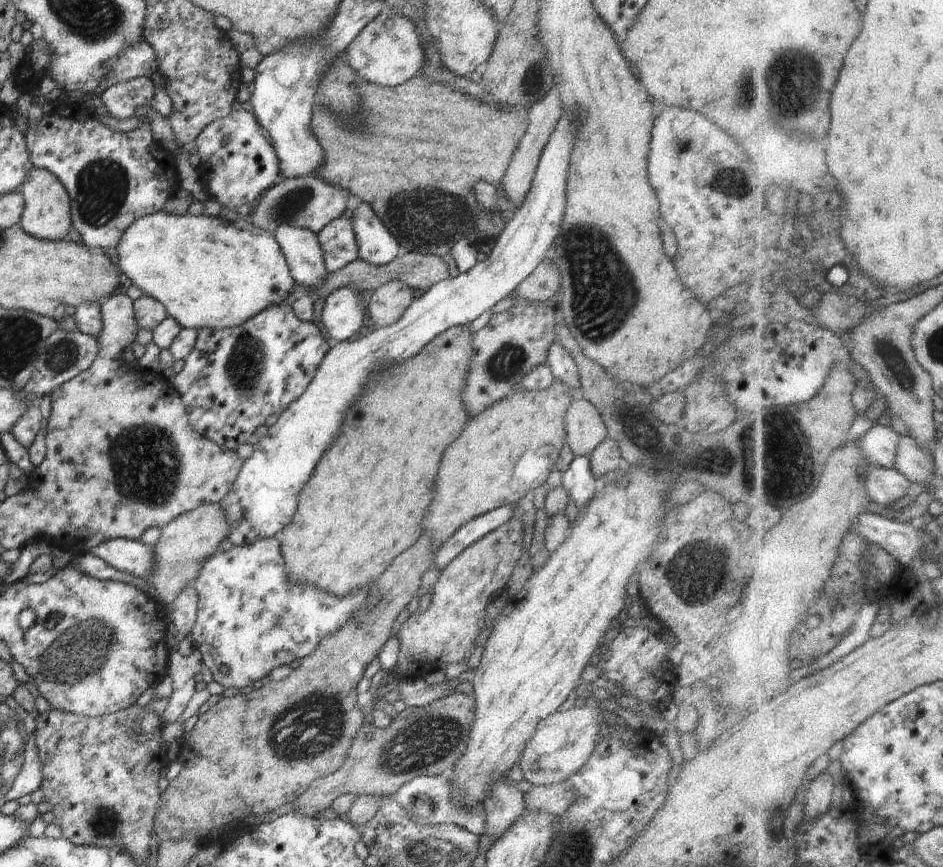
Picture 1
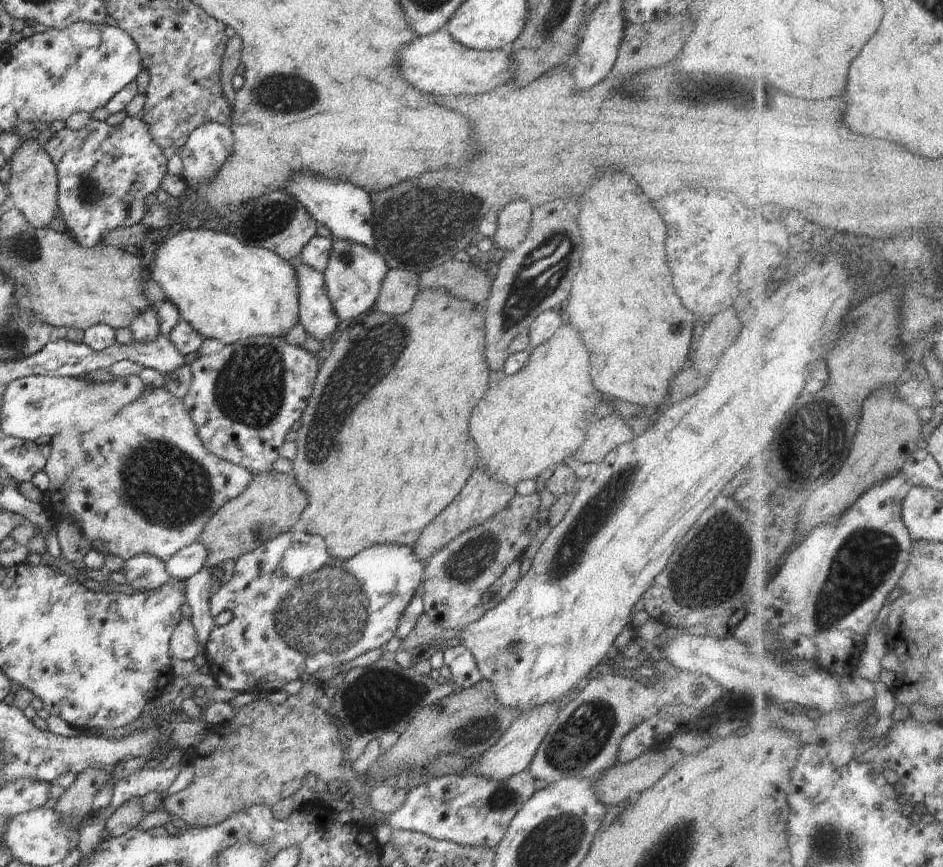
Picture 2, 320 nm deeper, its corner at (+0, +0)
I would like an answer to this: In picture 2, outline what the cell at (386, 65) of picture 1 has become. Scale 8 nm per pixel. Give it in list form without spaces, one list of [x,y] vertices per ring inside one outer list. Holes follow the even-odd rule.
[[[444,29],[416,38],[399,51],[402,76],[408,78],[418,90],[430,94],[474,94],[483,95],[513,80],[517,69],[510,50],[479,51],[462,46]]]

